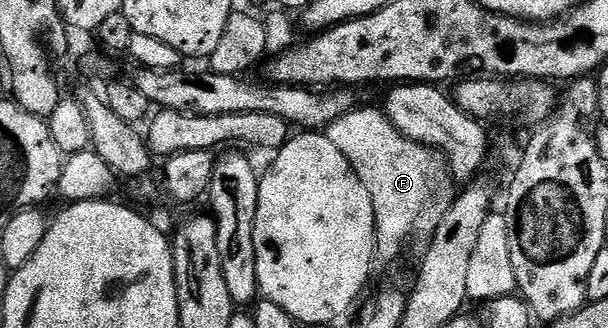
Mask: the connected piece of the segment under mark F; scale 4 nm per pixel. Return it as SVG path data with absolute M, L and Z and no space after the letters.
M363 105L357 106L350 113L346 113L342 117L338 117L338 121L334 121L326 128L326 137L330 141L334 141L335 147L338 149L340 155L346 157L346 161L354 169L357 179L362 181L362 185L366 189L366 193L370 193L370 201L372 202L372 218L374 220L374 251L377 256L380 255L384 259L396 259L400 255L400 250L411 241L415 235L424 235L423 237L431 236L432 232L436 230L436 226L440 223L440 218L448 212L448 206L452 204L454 198L453 180L450 178L449 168L446 166L445 160L442 158L441 152L430 148L423 147L420 143L410 141L402 133L398 133L398 129L394 129L394 125L384 115L383 110L377 109L376 111L372 107L363 107Z

